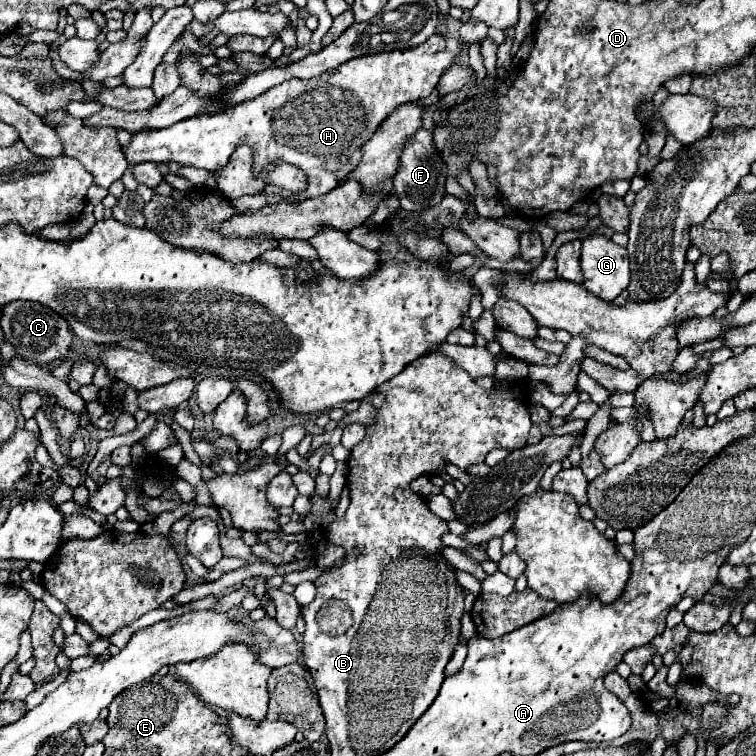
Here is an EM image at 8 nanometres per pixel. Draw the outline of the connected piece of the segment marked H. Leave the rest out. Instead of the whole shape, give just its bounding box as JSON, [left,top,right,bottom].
[123,34,463,202]

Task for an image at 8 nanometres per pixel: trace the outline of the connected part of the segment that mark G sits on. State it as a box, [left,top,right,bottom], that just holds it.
[581,234,629,300]

